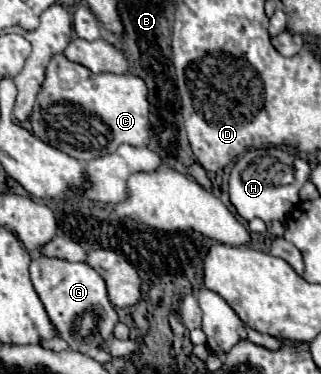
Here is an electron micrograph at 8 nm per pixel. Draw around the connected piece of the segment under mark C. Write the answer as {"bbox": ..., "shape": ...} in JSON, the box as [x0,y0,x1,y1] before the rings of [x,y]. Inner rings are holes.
{"bbox":[30,55,148,161],"shape":[[[54,55],[46,69],[46,81],[38,95],[34,113],[30,117],[34,135],[64,151],[66,155],[78,161],[90,161],[102,157],[106,153],[114,153],[118,145],[128,143],[134,147],[142,147],[148,143],[148,89],[140,77],[134,75],[112,75],[112,73],[92,73],[80,63],[68,61],[64,55]]]}

